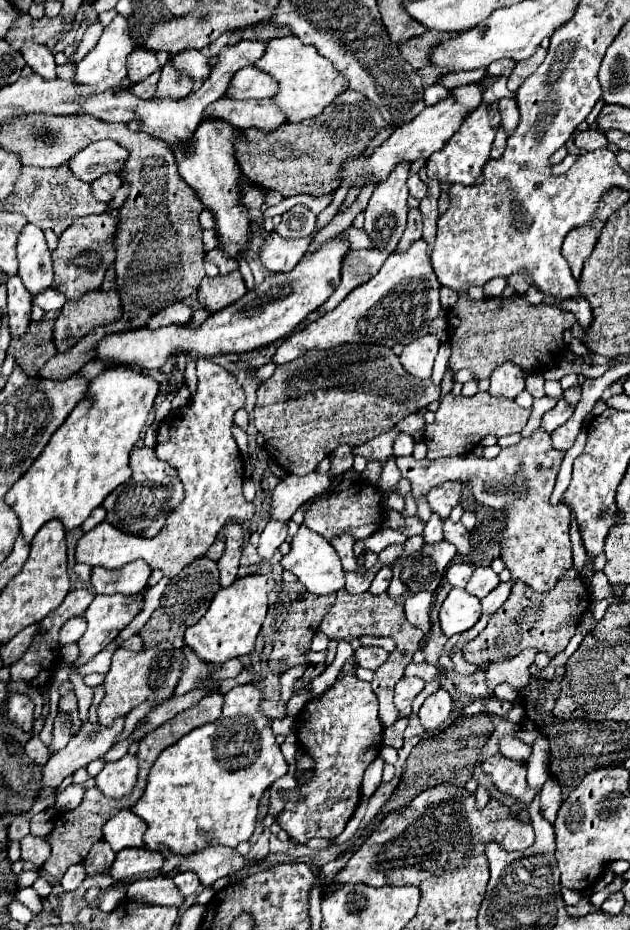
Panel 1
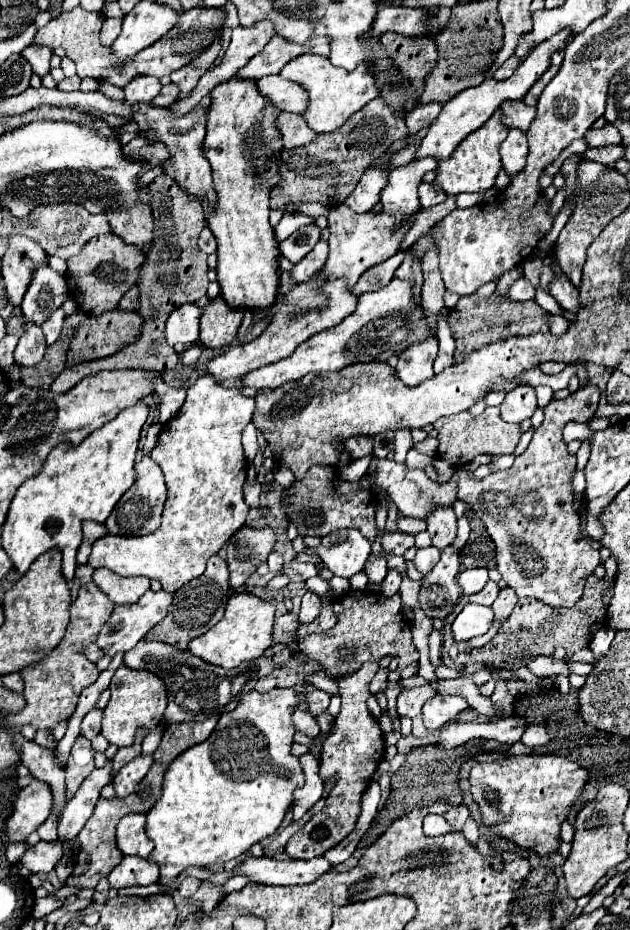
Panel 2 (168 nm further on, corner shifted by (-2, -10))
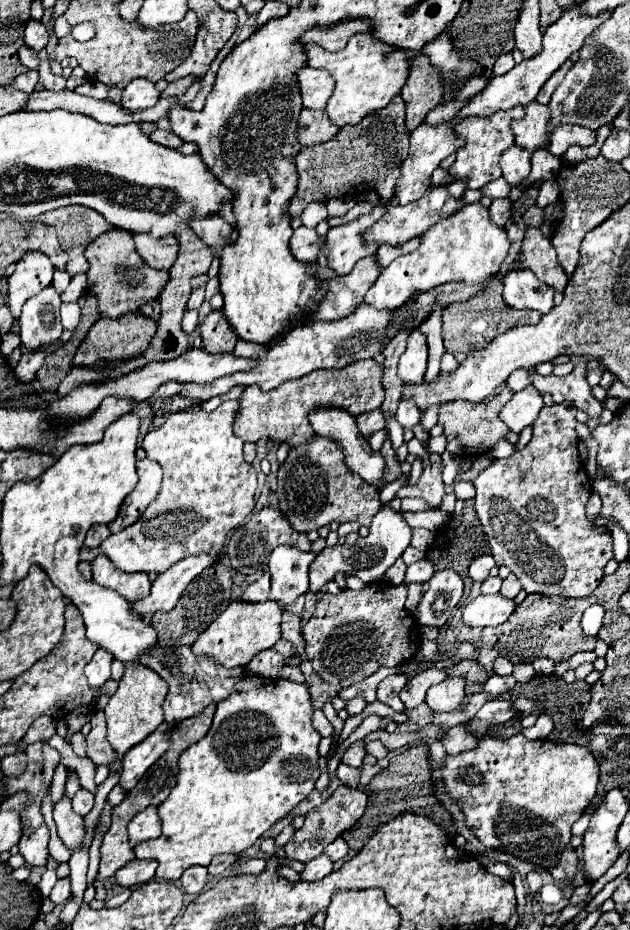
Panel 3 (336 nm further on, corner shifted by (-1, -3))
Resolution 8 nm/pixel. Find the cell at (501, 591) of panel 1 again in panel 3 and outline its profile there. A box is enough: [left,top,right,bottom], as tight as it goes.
[500,574,522,598]

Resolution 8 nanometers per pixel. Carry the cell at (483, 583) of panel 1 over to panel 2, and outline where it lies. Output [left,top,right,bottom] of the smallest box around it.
[469,581,499,605]

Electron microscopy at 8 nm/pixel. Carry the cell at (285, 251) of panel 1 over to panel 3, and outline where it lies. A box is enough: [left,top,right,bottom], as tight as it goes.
[326,204,386,276]

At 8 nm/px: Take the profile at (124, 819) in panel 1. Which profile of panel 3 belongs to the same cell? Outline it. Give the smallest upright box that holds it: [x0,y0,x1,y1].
[128,806,160,846]

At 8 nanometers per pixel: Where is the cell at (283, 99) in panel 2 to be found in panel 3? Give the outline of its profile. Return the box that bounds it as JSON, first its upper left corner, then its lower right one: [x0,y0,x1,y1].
[298,68,334,110]

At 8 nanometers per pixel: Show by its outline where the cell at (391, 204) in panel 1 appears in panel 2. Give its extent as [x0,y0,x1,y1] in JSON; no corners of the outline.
[381,159,437,227]

